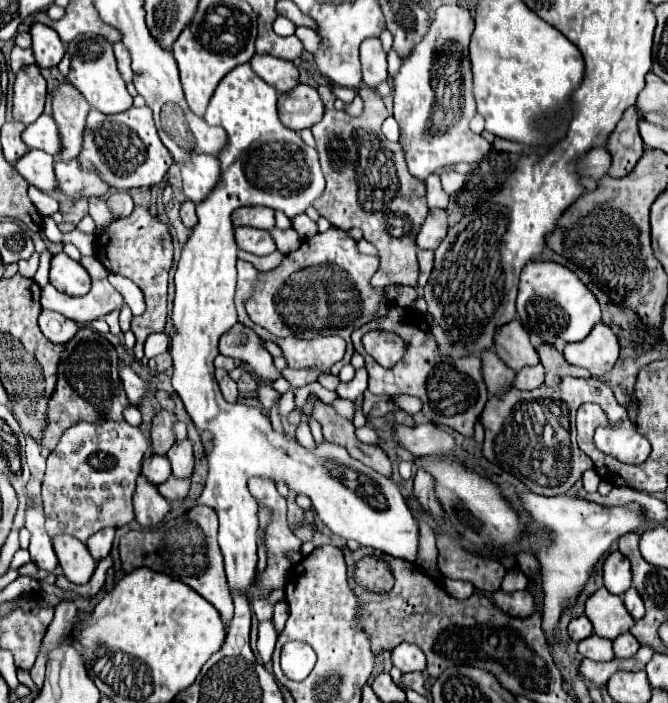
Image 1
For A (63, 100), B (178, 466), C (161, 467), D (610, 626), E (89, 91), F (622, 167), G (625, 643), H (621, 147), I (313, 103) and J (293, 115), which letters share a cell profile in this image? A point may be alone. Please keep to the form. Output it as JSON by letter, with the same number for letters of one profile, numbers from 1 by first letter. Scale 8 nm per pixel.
{"A":1,"B":2,"C":3,"D":4,"E":5,"F":6,"G":7,"H":6,"I":8,"J":8}

